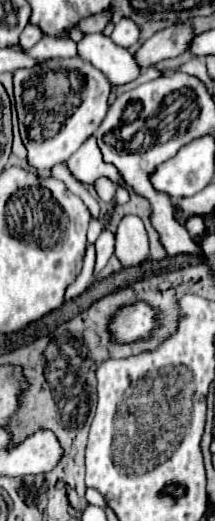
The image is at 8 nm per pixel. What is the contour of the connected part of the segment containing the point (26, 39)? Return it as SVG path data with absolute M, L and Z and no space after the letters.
M28 24L28 26L22 30L22 34L20 34L20 48L22 48L24 52L28 52L42 36L44 36L44 34L40 32L40 28Z

